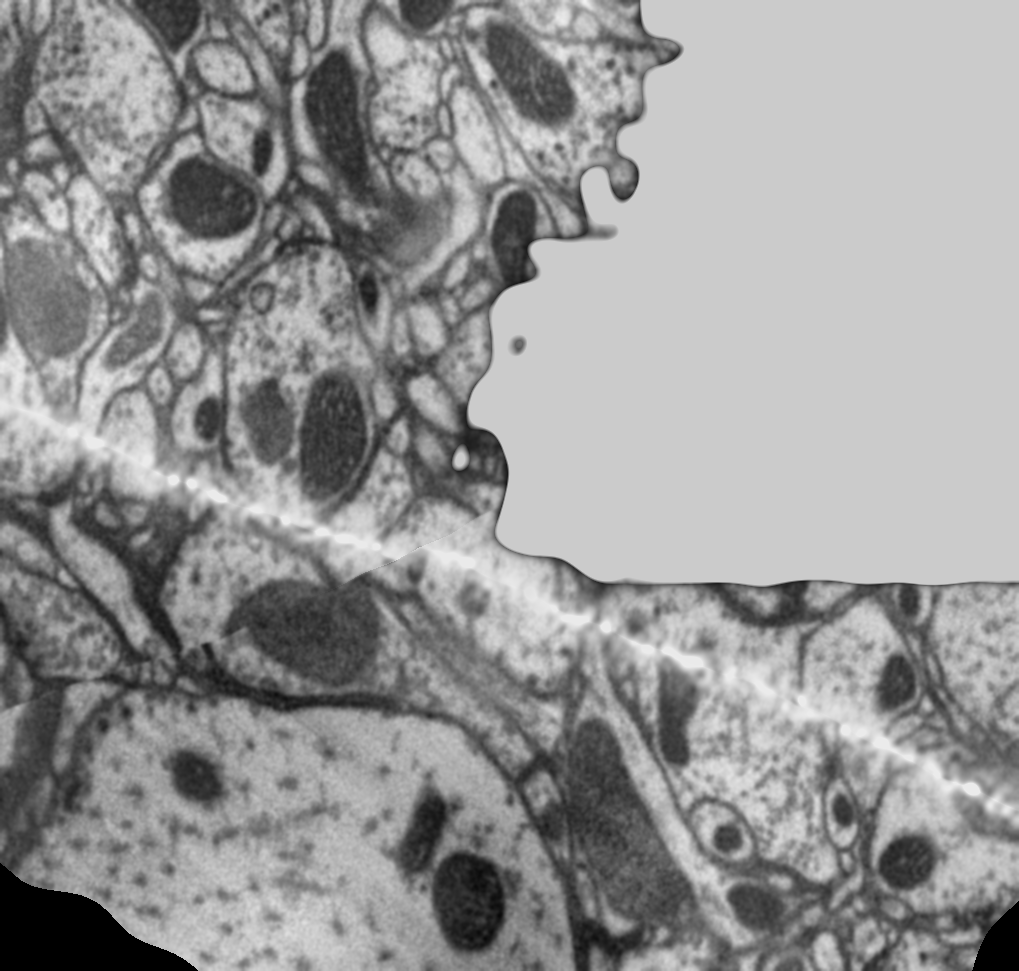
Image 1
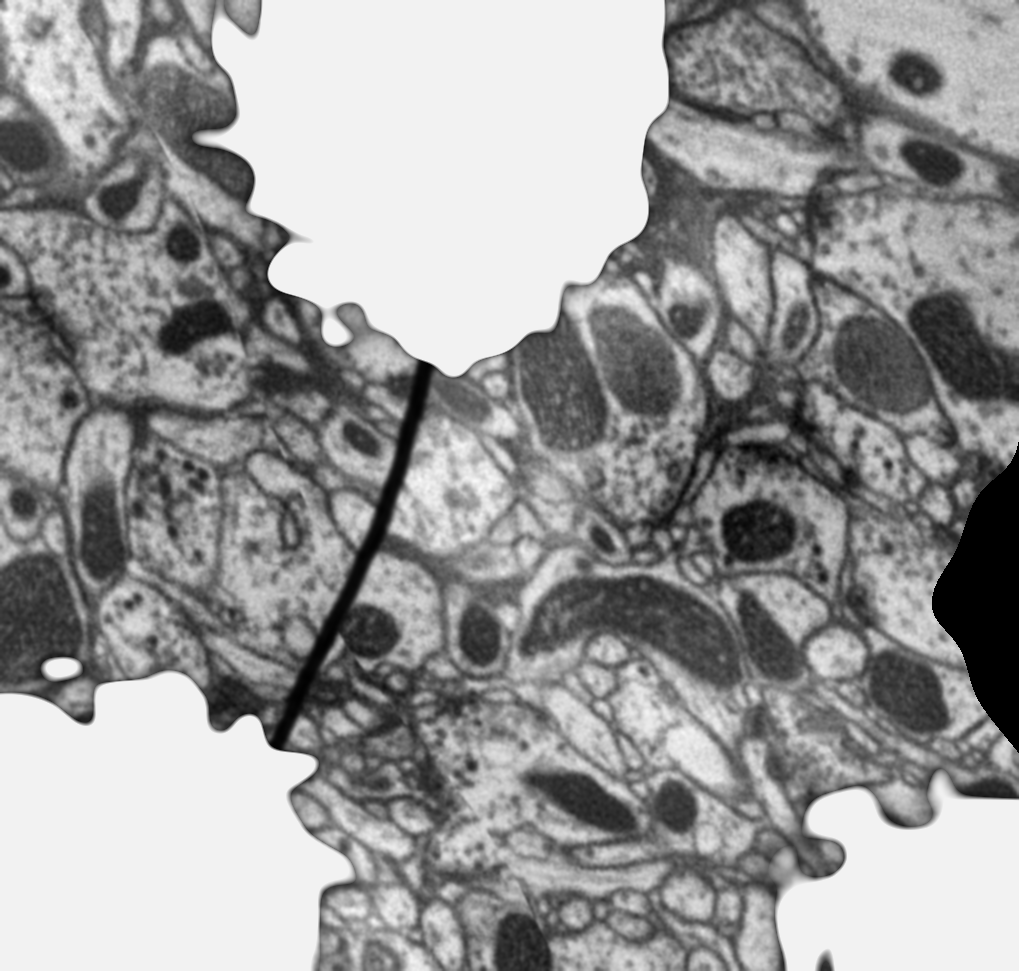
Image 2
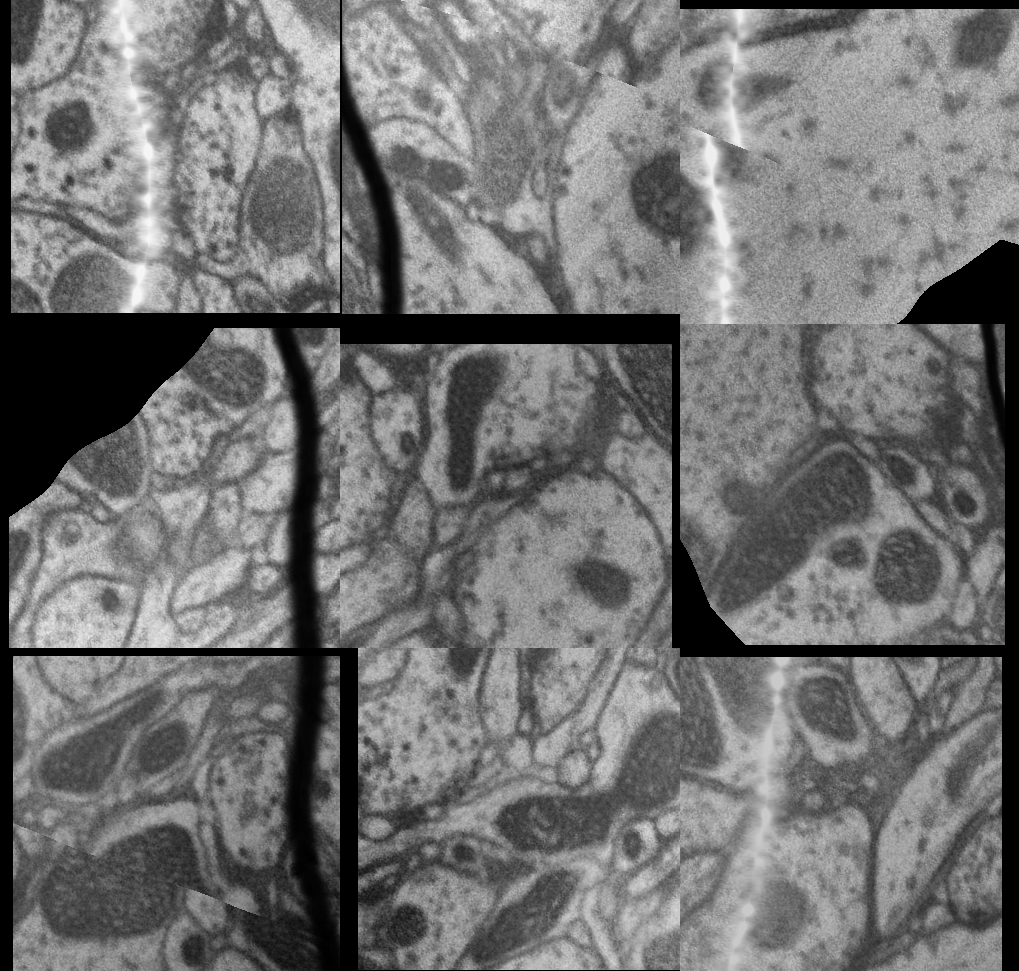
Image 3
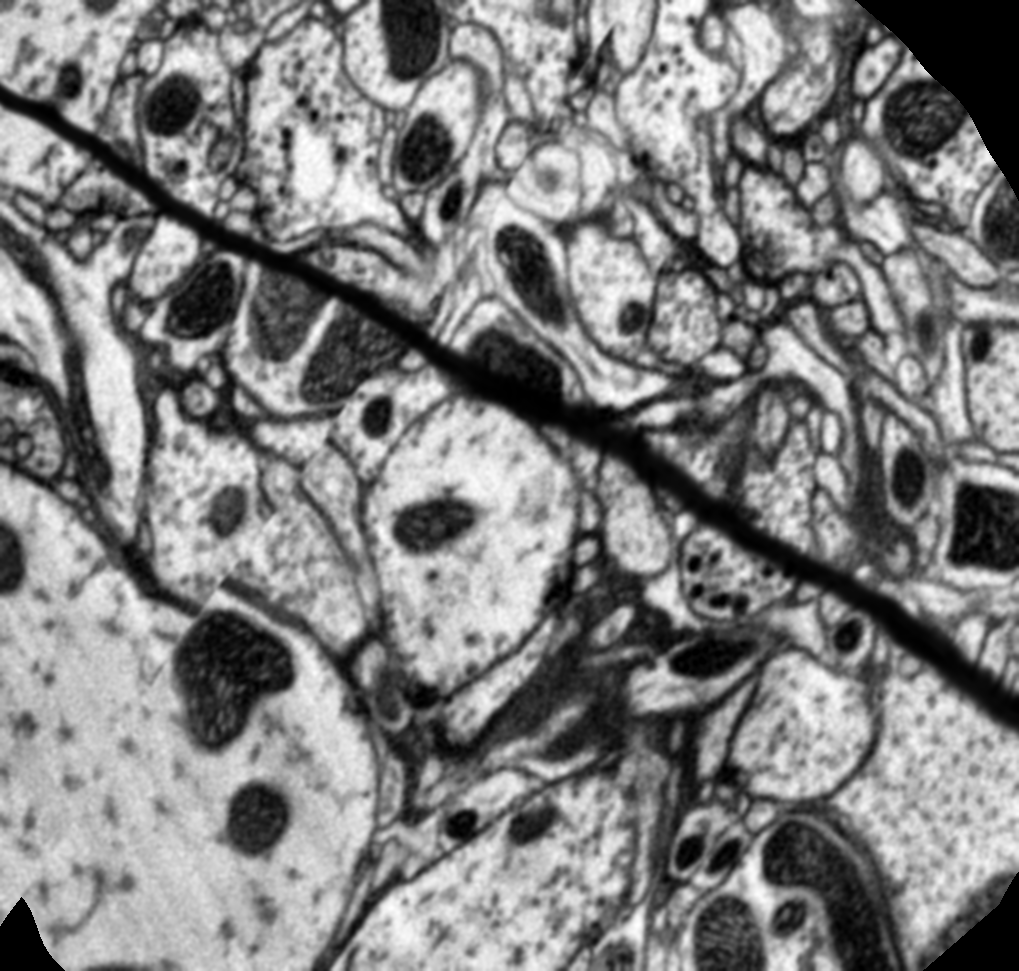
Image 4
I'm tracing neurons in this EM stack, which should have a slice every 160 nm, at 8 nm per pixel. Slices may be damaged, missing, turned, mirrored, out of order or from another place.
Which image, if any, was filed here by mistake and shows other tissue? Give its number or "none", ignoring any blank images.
none

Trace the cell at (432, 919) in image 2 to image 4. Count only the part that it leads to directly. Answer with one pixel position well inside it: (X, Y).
(874, 64)

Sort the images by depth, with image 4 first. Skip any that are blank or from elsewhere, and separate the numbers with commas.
4, 3, 2, 1

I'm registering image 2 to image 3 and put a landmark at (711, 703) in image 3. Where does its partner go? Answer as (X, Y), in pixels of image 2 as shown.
(587, 355)

